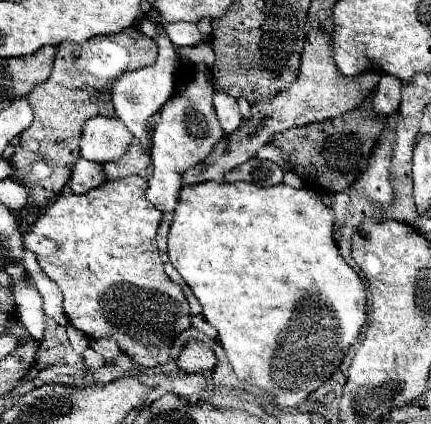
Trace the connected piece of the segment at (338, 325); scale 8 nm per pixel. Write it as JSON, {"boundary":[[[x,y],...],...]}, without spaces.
{"boundary":[[[243,181],[195,183],[195,185],[181,189],[179,203],[173,211],[173,223],[171,223],[171,231],[167,237],[169,239],[167,253],[169,253],[171,265],[181,273],[185,283],[191,287],[191,291],[203,305],[203,317],[207,317],[207,321],[217,329],[219,341],[229,357],[229,363],[231,363],[235,375],[241,381],[253,383],[253,385],[261,387],[263,391],[267,391],[271,395],[273,403],[279,407],[297,407],[299,403],[303,403],[309,397],[309,393],[313,393],[319,385],[323,385],[323,381],[327,381],[331,377],[331,373],[341,365],[347,349],[353,345],[353,341],[361,333],[361,327],[365,325],[365,319],[367,319],[367,291],[365,291],[363,279],[343,259],[343,255],[333,239],[333,225],[335,225],[333,209],[323,205],[323,201],[319,199],[319,195],[315,191],[305,189],[305,187],[293,189],[283,183],[273,185],[273,187],[257,187],[257,185],[243,183]]]}

